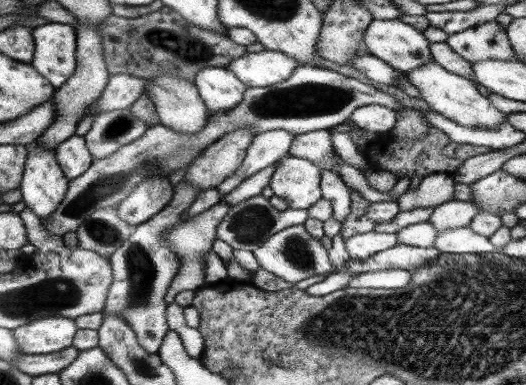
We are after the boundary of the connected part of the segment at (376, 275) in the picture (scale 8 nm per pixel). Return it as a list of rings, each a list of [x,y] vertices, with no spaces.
[[[382,270],[355,274],[348,287],[358,289],[402,289],[409,284],[411,273],[407,270]]]

